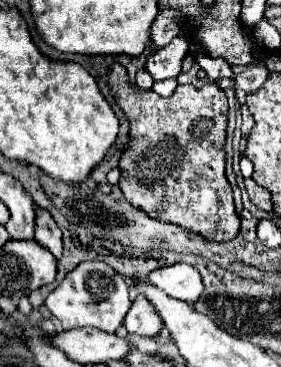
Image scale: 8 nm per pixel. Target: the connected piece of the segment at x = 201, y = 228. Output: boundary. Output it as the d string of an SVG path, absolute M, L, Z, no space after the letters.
M113 65L109 71L109 87L119 107L129 119L131 135L129 145L121 155L119 187L127 201L143 209L149 217L181 225L211 241L231 241L239 233L239 215L235 213L231 185L225 177L225 129L227 129L227 95L217 83L201 89L177 87L171 97L159 97L155 91L143 91L129 83L127 71Z

